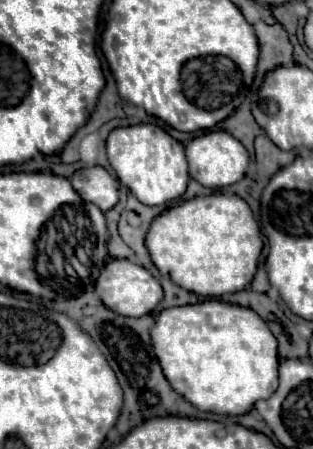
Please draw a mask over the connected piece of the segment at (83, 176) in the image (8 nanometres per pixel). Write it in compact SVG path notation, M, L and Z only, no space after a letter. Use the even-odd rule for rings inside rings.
M99 165L77 169L71 177L71 183L81 199L95 203L101 211L115 207L119 201L119 181Z

